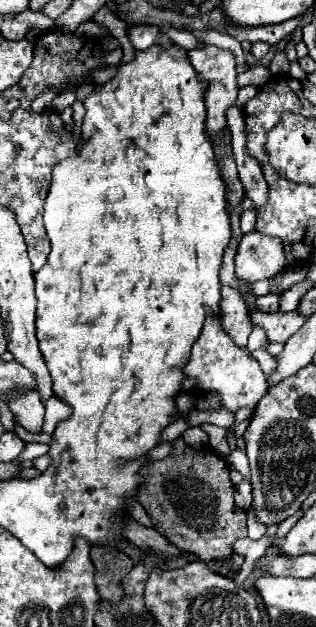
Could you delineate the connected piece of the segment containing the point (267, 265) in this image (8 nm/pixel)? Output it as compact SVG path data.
M252 231L238 243L234 257L236 277L246 283L270 279L284 267L284 261L284 247L280 239Z

